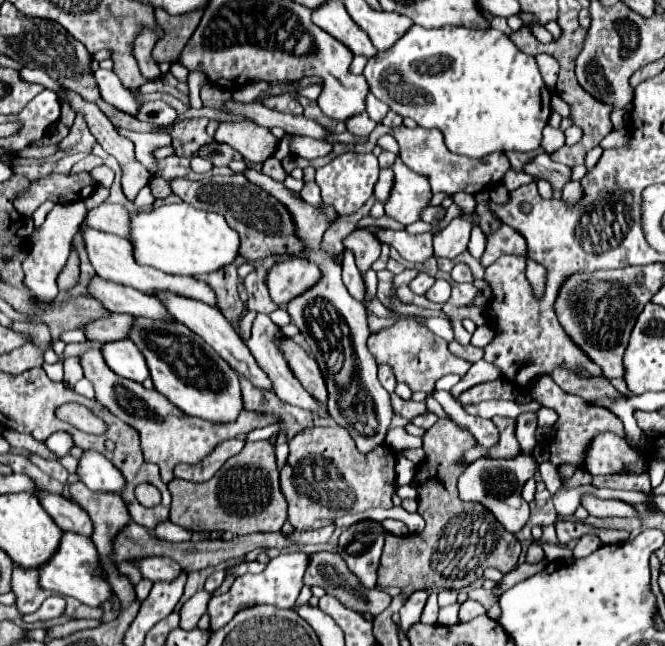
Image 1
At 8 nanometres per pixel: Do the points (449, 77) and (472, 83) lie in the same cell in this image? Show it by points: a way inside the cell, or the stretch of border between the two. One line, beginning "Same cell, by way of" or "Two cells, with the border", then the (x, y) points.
Same cell, by way of (447, 81)

